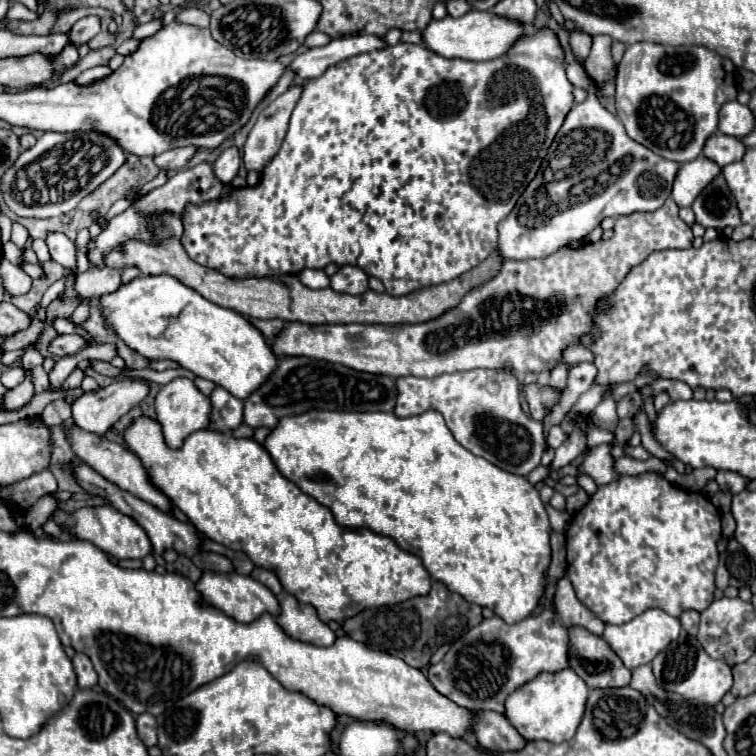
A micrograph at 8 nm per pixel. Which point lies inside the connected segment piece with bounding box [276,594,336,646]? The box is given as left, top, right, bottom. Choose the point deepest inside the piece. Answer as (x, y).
(300, 621)

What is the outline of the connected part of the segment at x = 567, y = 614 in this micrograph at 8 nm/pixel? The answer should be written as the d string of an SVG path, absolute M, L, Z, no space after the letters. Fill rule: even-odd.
M564 576L558 580L556 584L556 592L554 592L554 608L558 618L562 620L562 624L566 628L572 626L580 626L586 628L588 632L592 632L594 636L600 636L604 632L604 622L598 620L574 594L574 588L570 584L570 580Z

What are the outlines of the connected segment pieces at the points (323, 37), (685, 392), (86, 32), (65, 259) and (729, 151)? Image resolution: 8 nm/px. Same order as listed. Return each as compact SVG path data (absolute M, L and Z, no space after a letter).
M312 32L308 38L306 38L306 42L304 42L304 46L306 48L314 48L314 46L324 46L324 44L328 44L332 38L328 36L328 34L324 34L324 32Z
M656 380L648 386L642 388L642 394L648 396L648 394L658 394L660 390L666 390L670 394L670 400L690 400L692 398L692 388L680 380Z
M86 16L78 20L70 30L70 44L80 46L86 44L90 38L94 38L100 32L100 18L98 16Z
M54 232L46 238L46 244L50 248L52 260L62 264L68 272L72 272L72 276L76 276L76 246L74 246L74 242L70 238L66 238L64 234Z
M720 132L708 136L708 144L704 144L704 152L702 156L714 160L720 168L730 164L730 162L736 162L744 156L746 152L746 146L740 138L734 138L734 136L724 136Z

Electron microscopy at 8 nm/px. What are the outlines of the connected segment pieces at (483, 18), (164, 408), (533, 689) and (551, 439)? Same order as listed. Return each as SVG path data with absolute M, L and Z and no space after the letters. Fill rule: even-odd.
M470 10L460 18L444 16L442 20L430 20L428 28L422 30L422 42L432 52L448 58L462 58L462 60L494 60L502 56L520 36L524 36L524 26L514 20L506 20L496 16L494 12L480 12Z
M176 378L170 384L166 384L158 394L156 394L156 420L162 426L162 434L164 440L170 448L180 448L182 442L186 440L186 436L190 436L196 430L202 430L208 426L210 420L210 398L204 396L192 380L188 378Z
M570 668L554 674L540 674L528 684L520 686L512 692L506 700L506 716L512 726L526 738L526 740L548 740L548 742L564 742L570 740L584 716L588 698L586 682L576 676Z
M560 425L553 426L547 436L547 445L556 450L567 438L568 435L562 430Z

